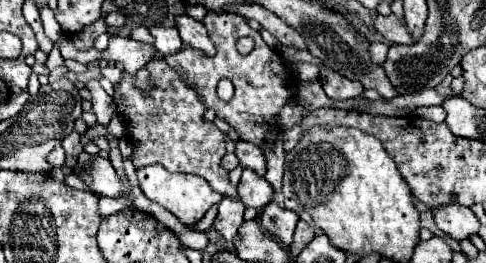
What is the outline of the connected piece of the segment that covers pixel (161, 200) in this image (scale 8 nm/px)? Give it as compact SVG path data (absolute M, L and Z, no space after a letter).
M152 164L152 166L138 168L136 174L138 174L140 190L144 192L144 196L148 200L160 204L168 212L172 212L186 226L196 224L206 214L206 210L212 204L218 204L222 200L222 196L218 196L218 192L214 192L210 188L210 184L202 176L194 176L194 174L172 174L162 164Z

